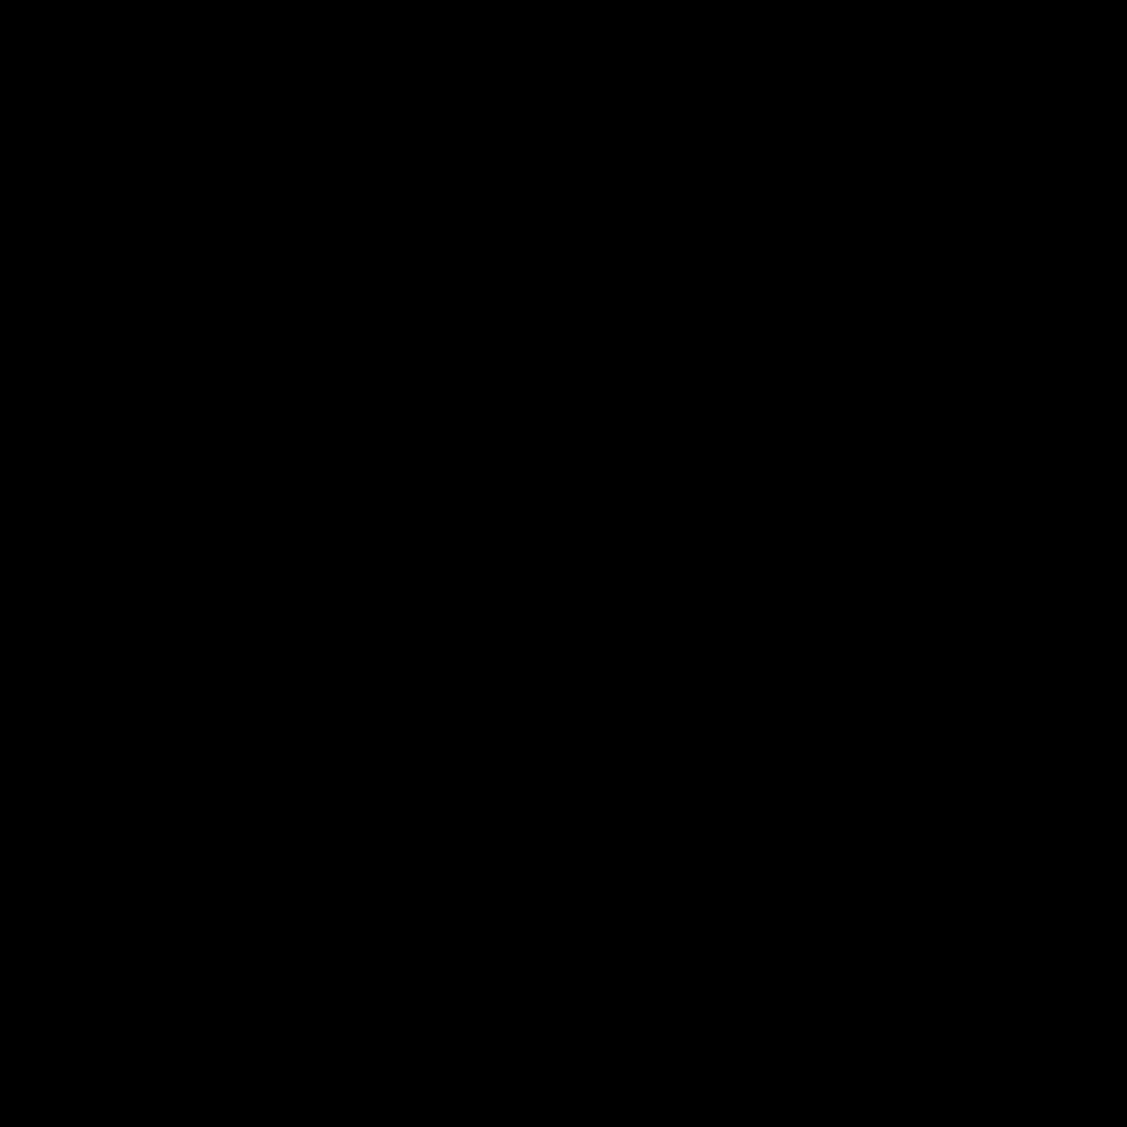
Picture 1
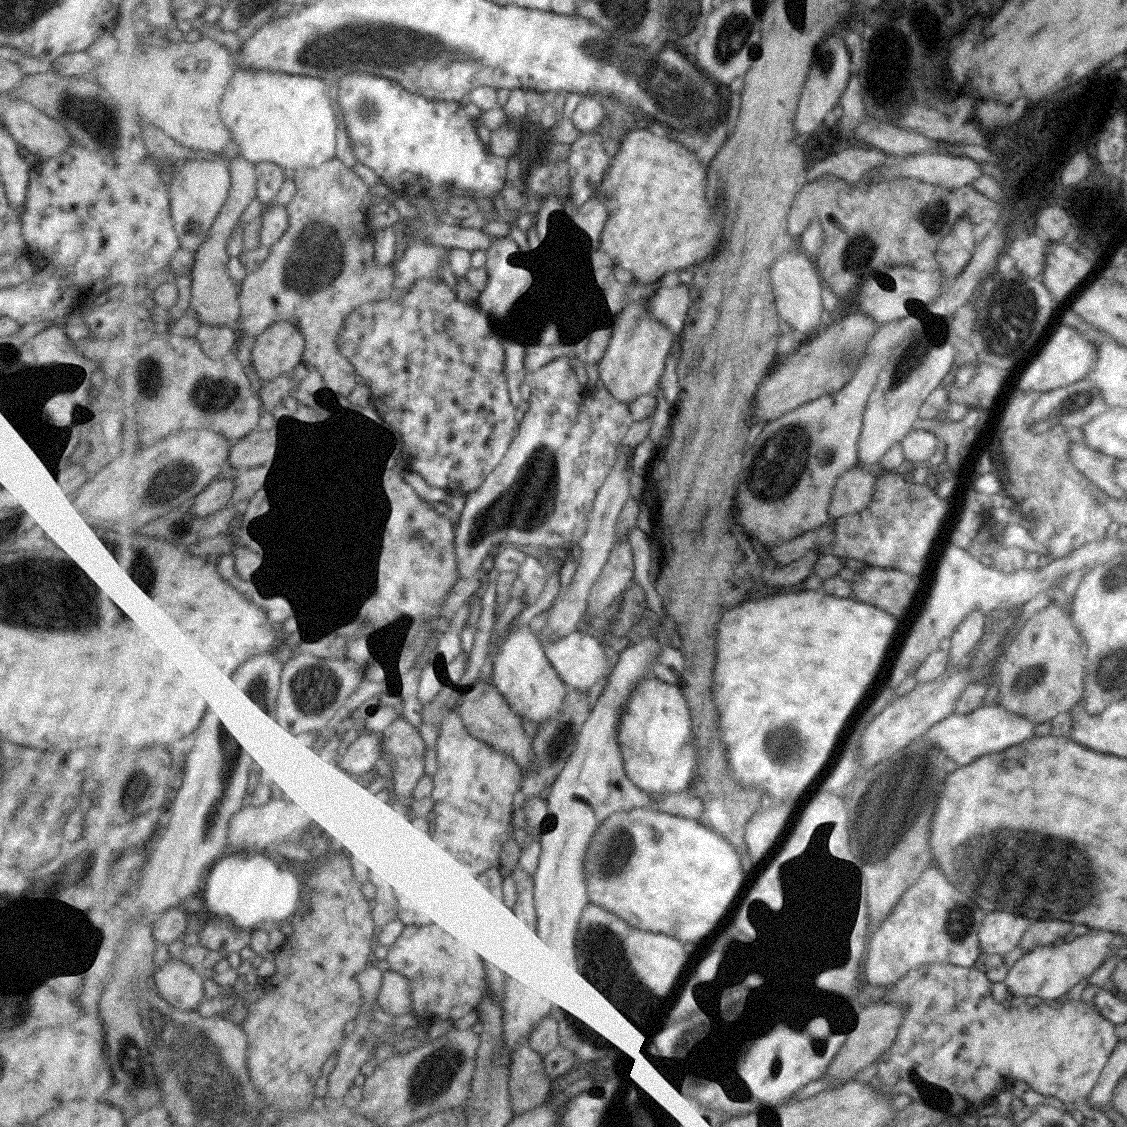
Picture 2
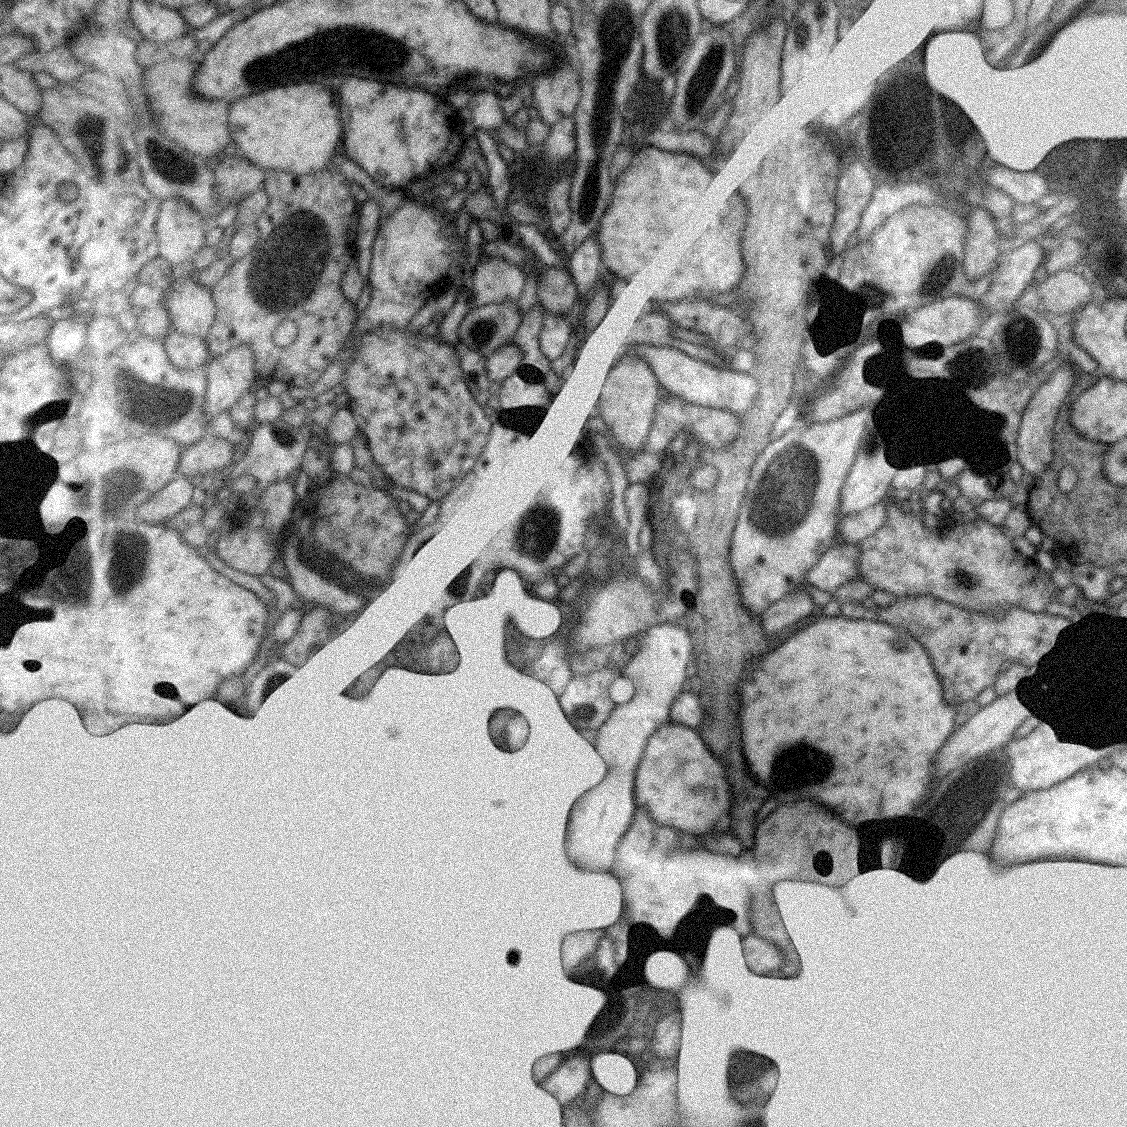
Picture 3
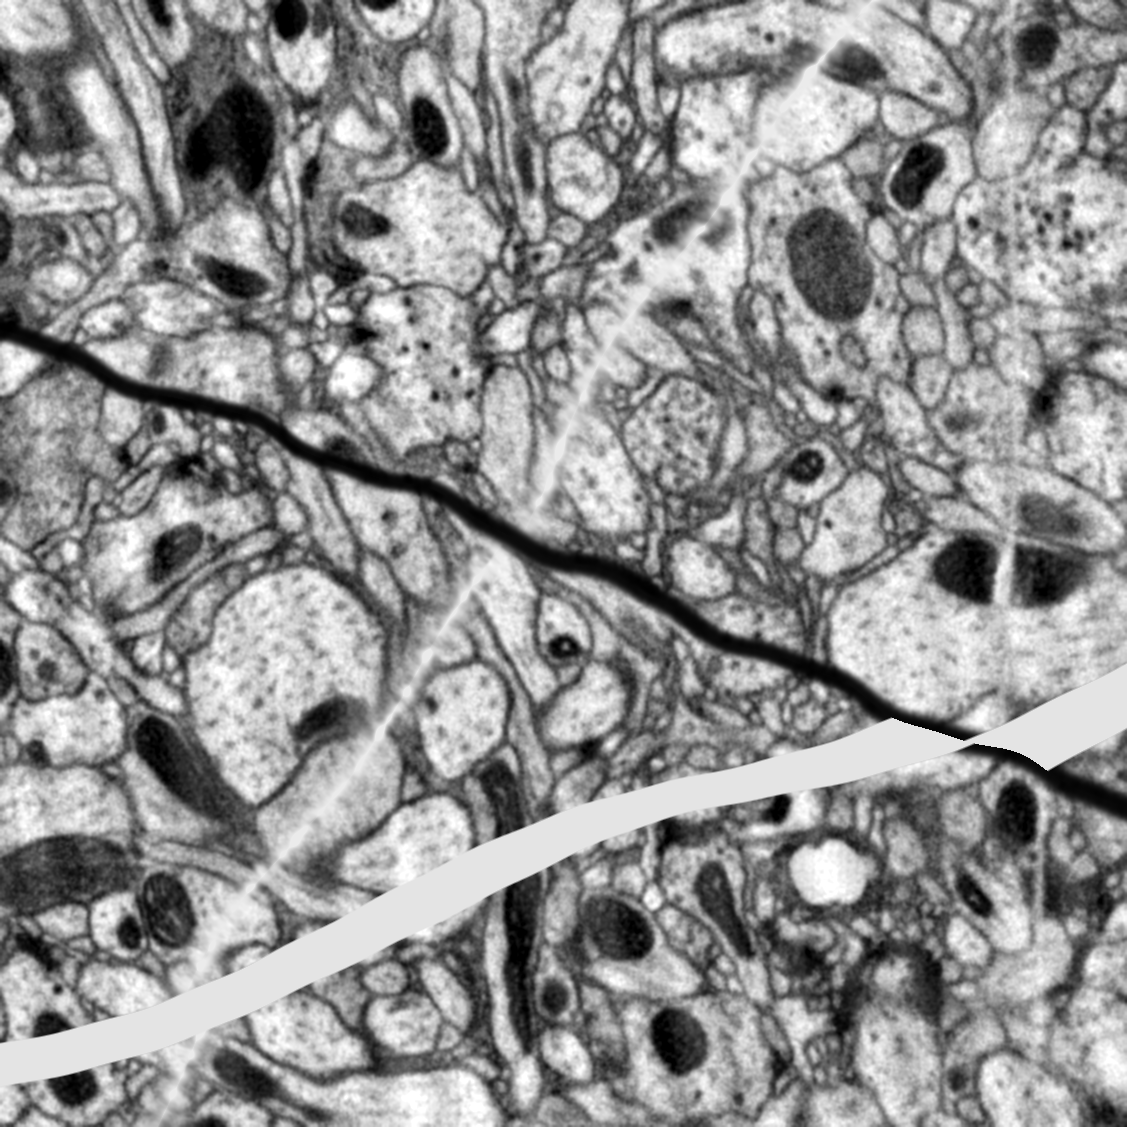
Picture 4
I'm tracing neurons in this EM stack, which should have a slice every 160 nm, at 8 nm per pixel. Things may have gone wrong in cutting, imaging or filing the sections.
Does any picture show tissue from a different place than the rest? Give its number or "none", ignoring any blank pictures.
none

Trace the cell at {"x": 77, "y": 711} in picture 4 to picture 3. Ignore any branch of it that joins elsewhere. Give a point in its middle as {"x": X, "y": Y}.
{"x": 1049, "y": 755}

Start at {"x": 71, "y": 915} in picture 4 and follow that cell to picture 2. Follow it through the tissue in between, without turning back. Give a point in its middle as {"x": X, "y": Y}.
{"x": 1040, "y": 934}

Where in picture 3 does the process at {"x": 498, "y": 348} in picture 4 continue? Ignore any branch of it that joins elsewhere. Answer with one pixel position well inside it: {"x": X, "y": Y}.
{"x": 698, "y": 384}

